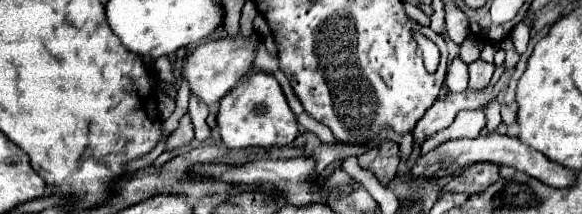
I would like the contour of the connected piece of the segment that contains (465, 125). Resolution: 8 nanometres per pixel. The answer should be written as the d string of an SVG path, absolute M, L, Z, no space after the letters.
M486 109L473 110L473 112L471 112L471 110L459 112L457 118L455 118L455 122L453 122L449 128L433 134L431 138L427 138L427 140L421 144L421 156L427 154L429 150L433 150L435 146L439 146L439 144L445 142L445 140L463 138L463 136L467 136L467 138L479 136L486 122L485 110Z

